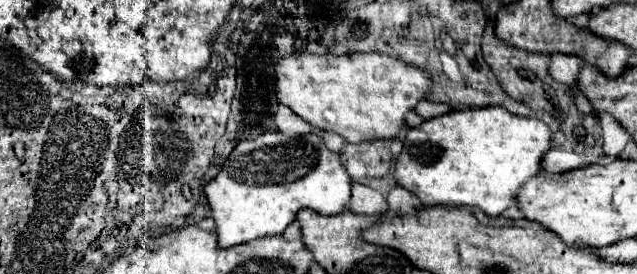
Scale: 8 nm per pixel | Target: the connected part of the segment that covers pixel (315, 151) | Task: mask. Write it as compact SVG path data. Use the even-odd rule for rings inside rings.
M267 131L255 135L251 139L241 139L227 161L223 163L221 171L213 181L205 185L205 197L211 207L211 217L215 221L215 235L219 247L227 249L233 245L241 245L253 239L281 235L285 227L295 221L299 209L309 207L319 215L337 215L347 209L351 199L351 177L347 175L345 167L339 161L339 155L329 151L317 135L303 135L303 137L285 137L275 131Z

